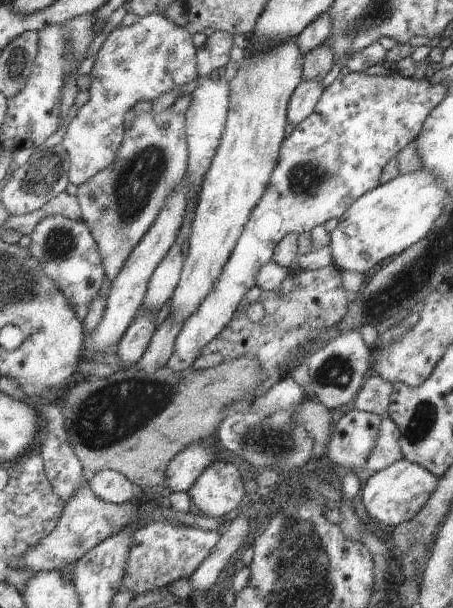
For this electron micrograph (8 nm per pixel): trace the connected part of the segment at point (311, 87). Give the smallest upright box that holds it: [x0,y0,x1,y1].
[287,81,324,126]

